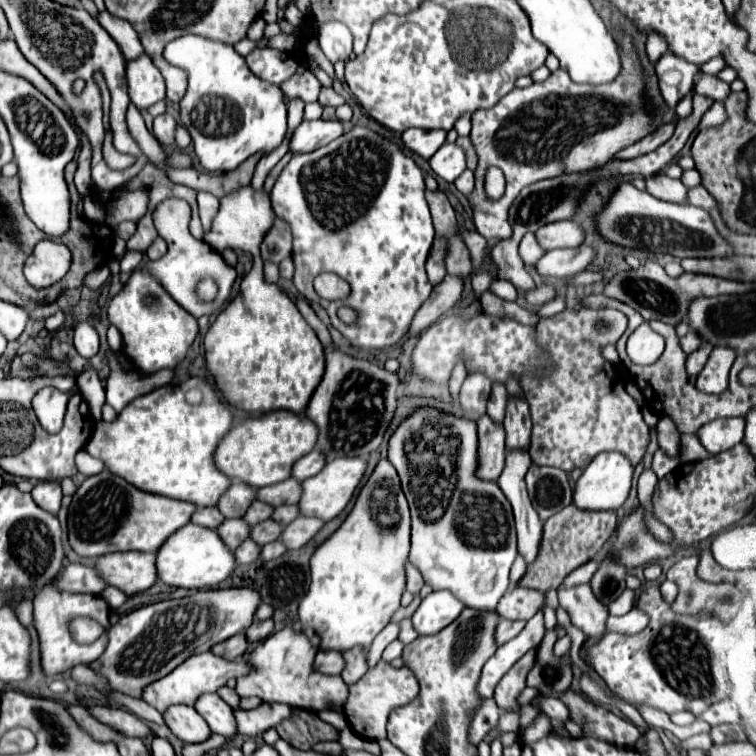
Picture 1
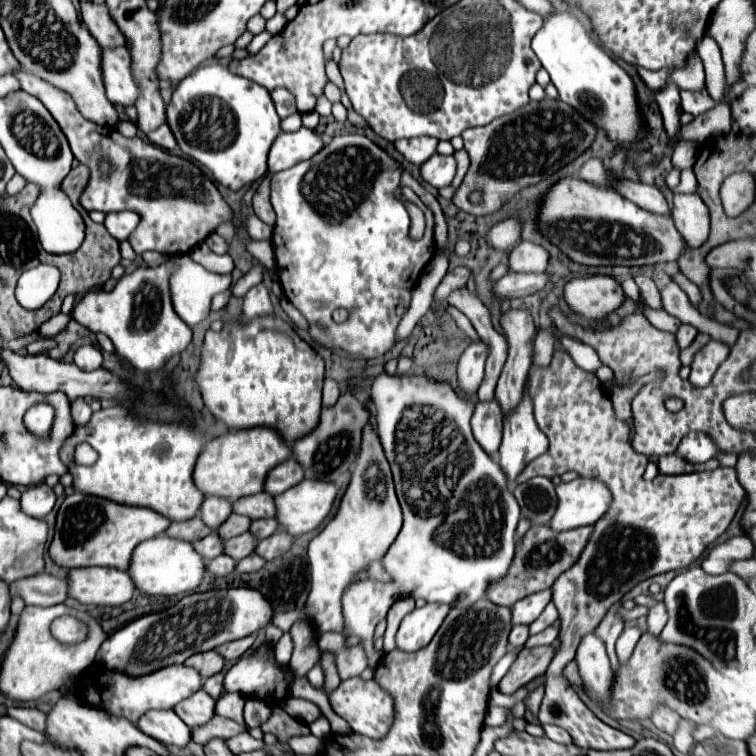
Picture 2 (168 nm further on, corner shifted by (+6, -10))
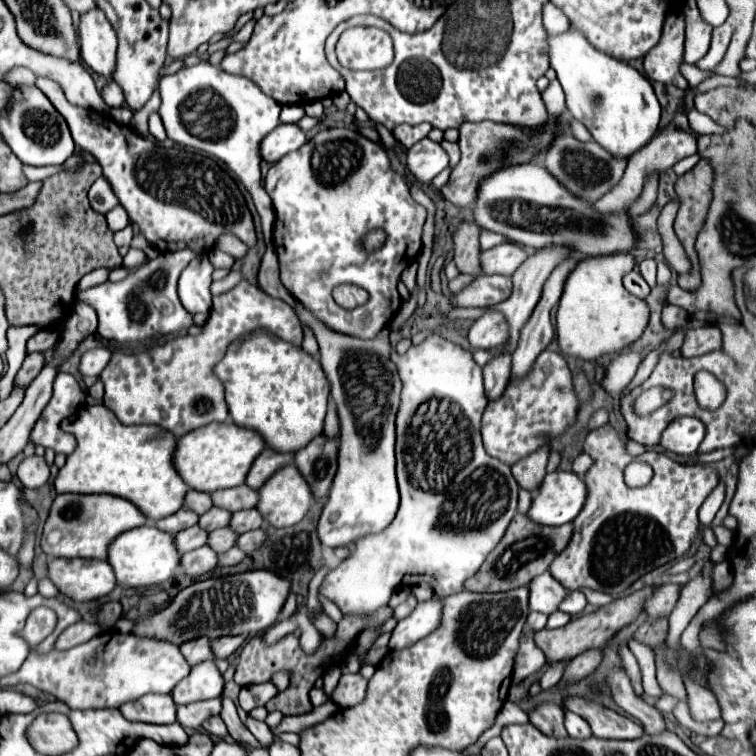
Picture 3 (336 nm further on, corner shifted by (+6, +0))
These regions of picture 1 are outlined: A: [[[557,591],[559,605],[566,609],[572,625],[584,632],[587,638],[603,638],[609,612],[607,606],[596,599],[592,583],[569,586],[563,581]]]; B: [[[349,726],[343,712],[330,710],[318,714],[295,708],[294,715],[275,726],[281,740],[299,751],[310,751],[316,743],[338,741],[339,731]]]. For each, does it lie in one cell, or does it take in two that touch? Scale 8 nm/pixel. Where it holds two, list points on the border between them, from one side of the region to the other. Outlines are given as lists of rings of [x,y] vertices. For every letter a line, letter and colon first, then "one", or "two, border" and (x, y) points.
A: one
B: two, border (317, 716), (328, 722), (339, 730)

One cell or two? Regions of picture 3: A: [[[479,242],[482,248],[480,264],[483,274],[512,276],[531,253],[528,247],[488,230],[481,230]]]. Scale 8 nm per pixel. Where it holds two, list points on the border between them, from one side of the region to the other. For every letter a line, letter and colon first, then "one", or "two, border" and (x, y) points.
A: two, border (509, 241), (495, 244), (482, 249)

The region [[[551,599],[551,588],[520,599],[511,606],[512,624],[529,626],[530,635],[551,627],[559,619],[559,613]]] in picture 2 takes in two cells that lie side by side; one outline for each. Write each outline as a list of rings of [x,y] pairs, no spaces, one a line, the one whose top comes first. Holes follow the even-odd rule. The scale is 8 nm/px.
[[[551,588],[537,591],[511,606],[513,625],[531,625],[551,602]]]
[[[554,602],[548,603],[548,606],[544,609],[543,613],[541,613],[540,617],[533,621],[531,625],[529,625],[529,634],[537,634],[547,627],[551,627],[554,621],[558,621],[559,613],[554,605]]]

